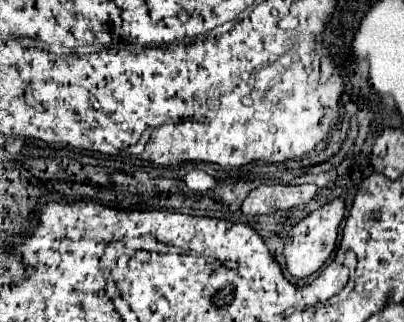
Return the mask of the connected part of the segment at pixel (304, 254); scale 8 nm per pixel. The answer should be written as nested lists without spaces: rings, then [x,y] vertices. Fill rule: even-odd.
[[[338,196],[314,212],[310,212],[306,218],[302,218],[286,236],[286,246],[284,246],[284,256],[286,256],[286,266],[294,278],[306,278],[314,274],[334,252],[336,248],[336,238],[338,238],[338,226],[344,218],[344,198]]]

